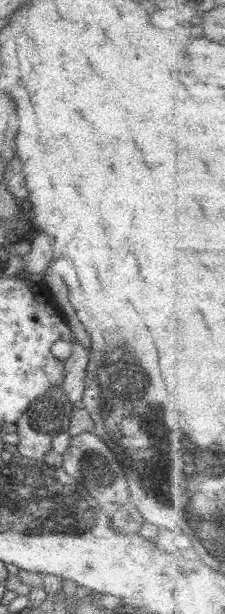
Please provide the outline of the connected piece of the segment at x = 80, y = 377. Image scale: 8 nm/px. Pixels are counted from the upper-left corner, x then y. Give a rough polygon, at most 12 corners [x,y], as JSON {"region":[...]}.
{"region":[[71,336],[59,388],[75,405],[82,400],[88,354]]}

